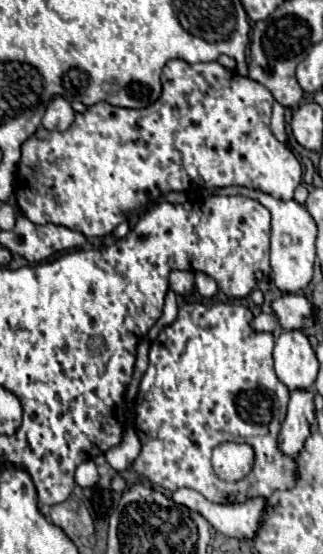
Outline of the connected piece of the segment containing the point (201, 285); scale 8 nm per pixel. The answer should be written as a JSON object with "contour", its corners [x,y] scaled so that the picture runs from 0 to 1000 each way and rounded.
{"contour":[[[607,491],[607,520],[619,534],[632,538],[656,538],[669,531],[669,509],[644,502],[644,495],[625,495],[625,491]]]}

